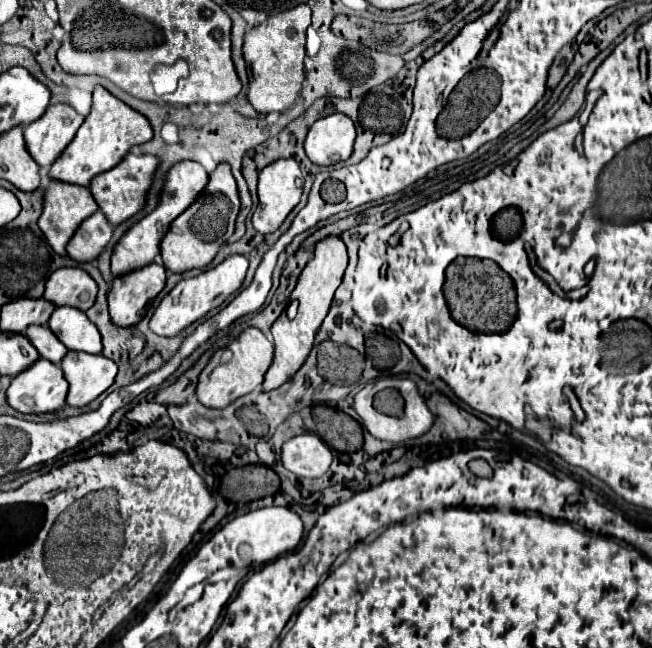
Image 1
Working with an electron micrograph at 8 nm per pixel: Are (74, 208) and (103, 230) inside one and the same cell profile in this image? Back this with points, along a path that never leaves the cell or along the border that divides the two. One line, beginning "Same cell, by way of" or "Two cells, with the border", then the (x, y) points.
Two cells, with the border (67, 256), (65, 250), (67, 242), (72, 238), (80, 223), (84, 219), (90, 218), (92, 213), (99, 210)

